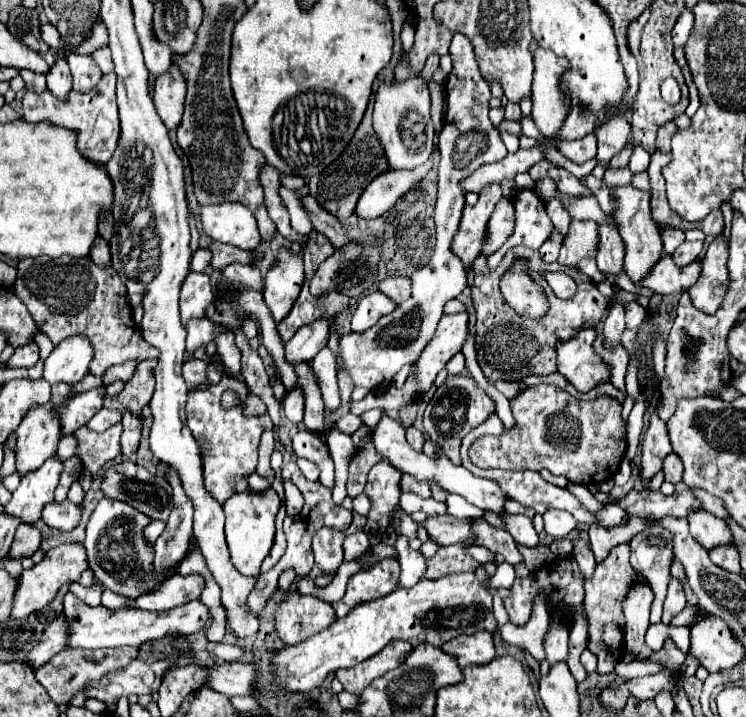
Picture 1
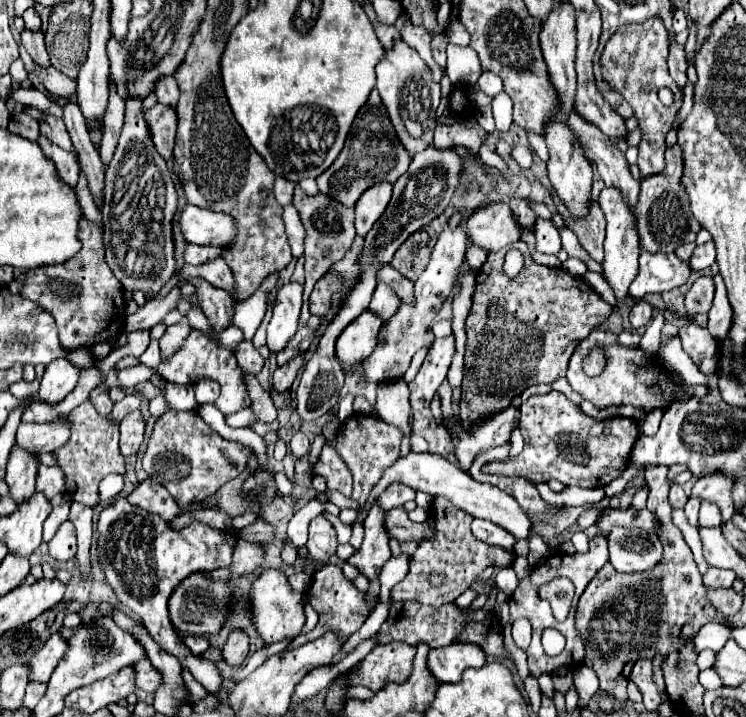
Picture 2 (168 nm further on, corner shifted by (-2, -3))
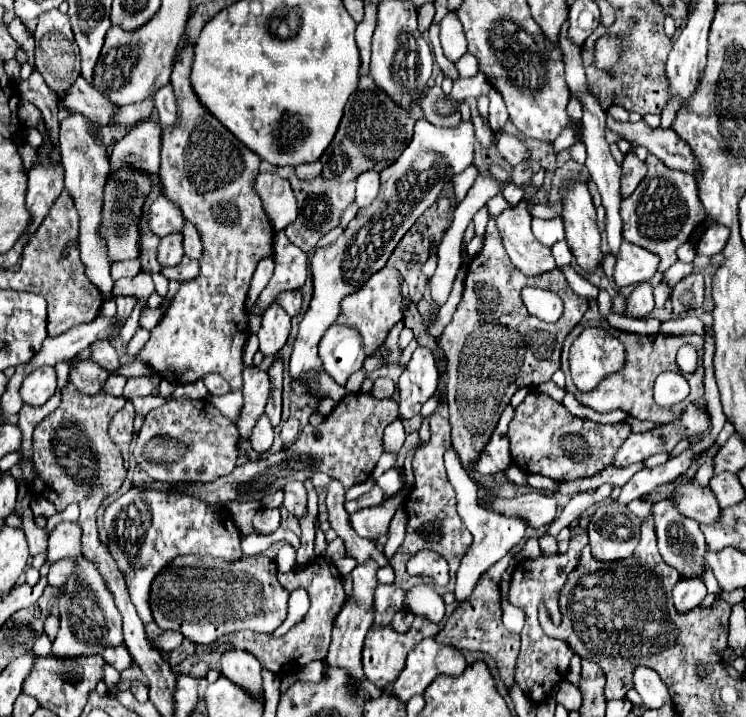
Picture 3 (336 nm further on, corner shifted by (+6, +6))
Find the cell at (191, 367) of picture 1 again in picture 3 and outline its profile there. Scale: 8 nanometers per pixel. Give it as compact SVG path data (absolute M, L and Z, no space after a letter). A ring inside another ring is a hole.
M218 374L204 376L204 382L206 382L206 388L208 388L208 392L212 396L222 396L222 394L228 394L230 392L228 382L224 382L224 378L220 378Z

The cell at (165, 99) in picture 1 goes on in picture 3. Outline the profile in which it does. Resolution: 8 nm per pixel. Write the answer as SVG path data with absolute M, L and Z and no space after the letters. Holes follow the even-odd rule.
M146 120L138 124L126 138L122 138L112 154L110 168L116 172L120 166L132 166L134 170L144 170L146 174L156 174L160 168L160 124Z

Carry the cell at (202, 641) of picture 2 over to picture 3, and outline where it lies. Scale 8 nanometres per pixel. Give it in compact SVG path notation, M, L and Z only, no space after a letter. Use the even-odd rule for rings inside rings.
M162 632L158 638L150 640L150 644L160 652L166 652L166 650L170 652L170 650L178 648L182 642L184 642L184 636L180 632Z

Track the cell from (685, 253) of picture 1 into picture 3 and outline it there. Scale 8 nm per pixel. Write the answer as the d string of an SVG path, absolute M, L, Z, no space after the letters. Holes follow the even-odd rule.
M712 226L712 228L708 228L702 234L702 238L700 238L700 242L698 242L696 248L698 248L700 254L714 256L714 254L722 252L722 248L728 242L728 236L730 236L730 230L726 226Z

